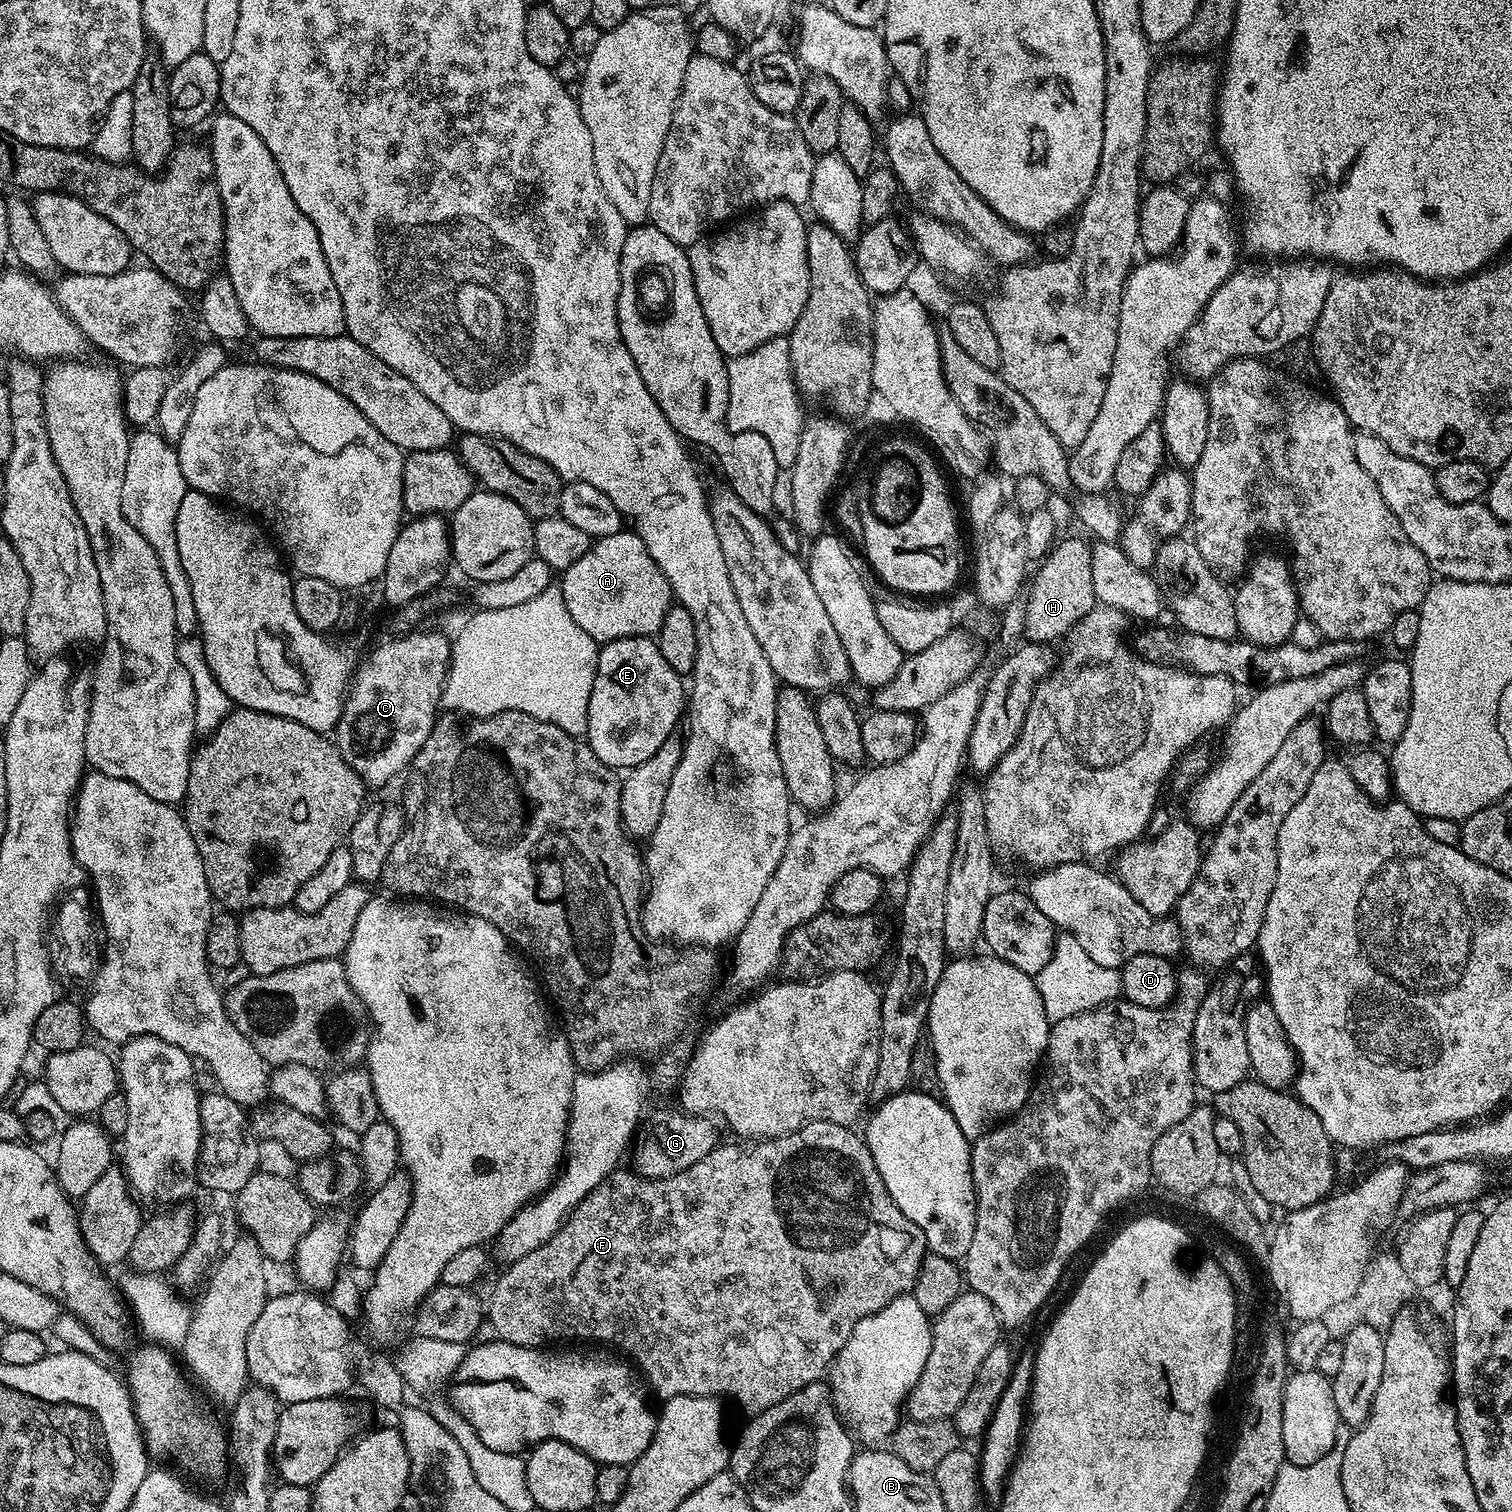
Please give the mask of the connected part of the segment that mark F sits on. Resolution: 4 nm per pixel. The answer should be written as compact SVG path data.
M815 1120L809 1124L802 1125L800 1128L795 1128L793 1132L785 1132L783 1136L760 1138L755 1142L736 1142L740 1144L721 1143L714 1150L710 1150L710 1154L706 1154L706 1158L702 1158L702 1162L694 1162L694 1166L690 1166L673 1176L664 1177L661 1180L648 1180L645 1176L636 1175L635 1171L632 1170L627 1170L628 1172L623 1172L623 1170L611 1172L598 1186L594 1186L594 1190L590 1190L590 1194L586 1194L586 1198L582 1198L582 1202L578 1202L576 1209L566 1217L564 1224L548 1242L538 1246L538 1250L530 1250L530 1254L526 1254L526 1258L518 1258L518 1262L509 1264L503 1269L504 1273L497 1278L496 1285L493 1286L488 1300L486 1296L486 1320L489 1325L492 1323L492 1328L496 1331L493 1332L495 1339L505 1340L514 1346L535 1349L551 1345L548 1344L551 1340L560 1340L563 1336L581 1336L584 1340L597 1340L600 1344L613 1344L614 1347L621 1348L625 1352L623 1355L637 1369L639 1369L638 1367L641 1368L639 1371L642 1373L647 1387L655 1395L657 1392L660 1398L670 1396L714 1396L725 1398L724 1396L733 1396L748 1411L748 1414L766 1410L770 1406L782 1402L782 1398L790 1398L790 1394L817 1383L831 1368L832 1360L838 1354L838 1350L842 1350L842 1346L846 1346L846 1338L849 1332L852 1331L853 1326L862 1318L872 1316L878 1310L885 1308L895 1296L901 1295L905 1291L904 1276L908 1279L908 1282L915 1281L916 1275L920 1272L920 1263L926 1255L926 1245L922 1230L918 1226L914 1226L914 1222L910 1222L910 1218L906 1218L906 1214L902 1214L902 1210L898 1210L894 1198L890 1198L890 1190L886 1190L886 1182L882 1182L882 1174L878 1174L878 1166L874 1166L874 1158L870 1154L868 1145L864 1143L863 1135L859 1131L852 1131L856 1130L853 1130L846 1124Z

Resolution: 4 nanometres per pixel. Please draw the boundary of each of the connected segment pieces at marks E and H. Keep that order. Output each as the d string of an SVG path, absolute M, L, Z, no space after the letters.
M635 636L634 638L618 638L603 645L596 657L596 673L594 674L594 690L590 690L590 706L588 707L588 735L586 737L589 746L598 754L606 766L617 770L631 770L666 738L670 738L677 731L676 723L681 723L686 712L686 684L682 681L681 673L674 670L662 658L662 650L656 645L655 639L646 636Z
M1076 536L1063 540L1044 558L1036 577L1035 574L1031 577L1030 587L1027 589L1028 601L1022 604L1023 635L1037 644L1051 645L1052 640L1063 641L1076 623L1086 618L1086 614L1090 614L1090 610L1098 604L1091 578L1092 550L1089 541L1079 540Z

